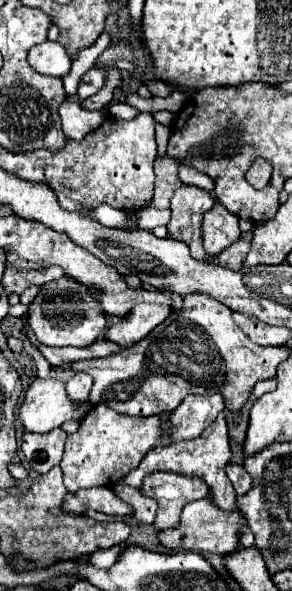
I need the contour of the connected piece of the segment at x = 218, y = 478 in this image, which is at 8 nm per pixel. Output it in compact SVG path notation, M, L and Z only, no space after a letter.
M220 413L216 417L216 421L204 429L204 433L198 437L198 439L192 439L192 441L184 441L184 443L176 443L176 445L168 445L168 447L156 447L152 451L146 453L146 457L142 459L142 463L130 471L122 483L128 483L132 487L140 487L142 479L148 475L148 473L154 473L154 471L172 471L172 473L180 473L180 475L190 475L190 477L200 477L204 479L204 483L208 485L210 489L210 499L214 505L218 505L222 511L236 511L236 493L232 489L232 483L228 481L228 475L224 471L226 463L230 461L232 457L232 451L230 451L230 445L228 445L228 429L226 429L226 419L224 419L224 413Z

